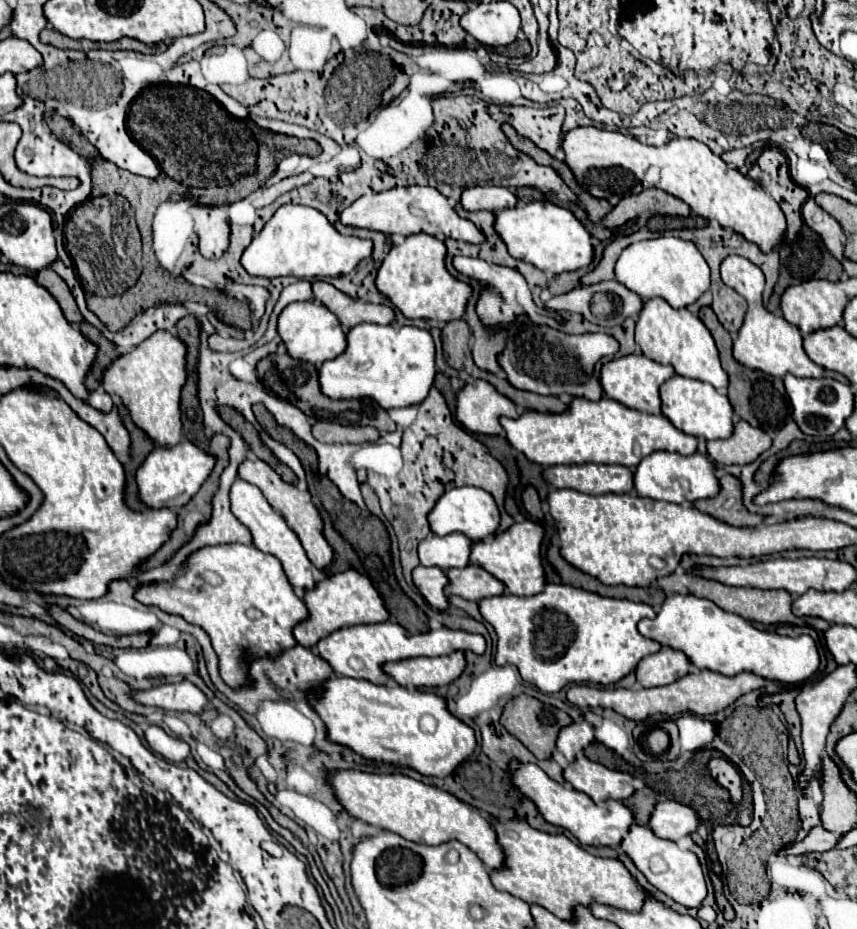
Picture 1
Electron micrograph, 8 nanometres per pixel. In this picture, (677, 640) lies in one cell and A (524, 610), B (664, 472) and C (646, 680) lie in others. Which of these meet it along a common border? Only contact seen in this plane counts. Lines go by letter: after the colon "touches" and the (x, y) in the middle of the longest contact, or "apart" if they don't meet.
A: touches (644, 635)
B: apart
C: touches (680, 651)

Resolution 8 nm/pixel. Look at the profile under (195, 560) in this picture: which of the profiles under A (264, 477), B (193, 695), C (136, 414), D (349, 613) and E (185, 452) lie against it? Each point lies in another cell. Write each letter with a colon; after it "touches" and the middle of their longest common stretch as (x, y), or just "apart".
A: apart
B: apart
C: apart
D: touches (300, 621)
E: apart

